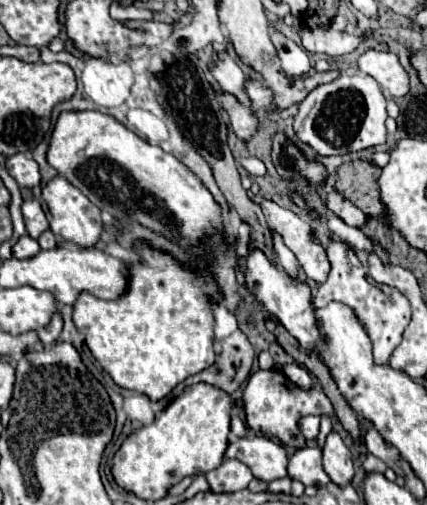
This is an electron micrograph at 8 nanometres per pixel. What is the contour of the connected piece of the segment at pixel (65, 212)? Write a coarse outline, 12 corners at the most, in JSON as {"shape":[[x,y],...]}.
{"shape":[[63,177],[41,191],[51,231],[79,247],[103,233],[101,211]]}

